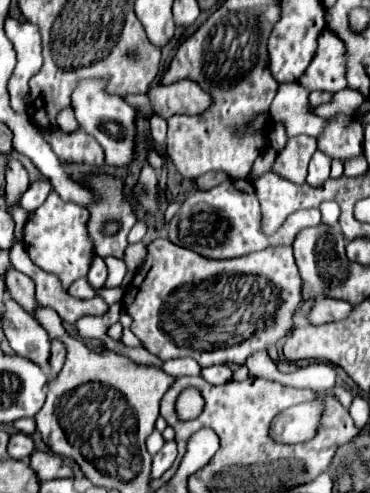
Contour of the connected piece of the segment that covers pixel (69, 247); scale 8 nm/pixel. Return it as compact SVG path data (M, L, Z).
M50 192L42 206L28 214L28 222L24 226L24 246L34 264L56 274L64 288L68 288L74 280L84 278L88 274L90 262L94 258L94 242L88 236L88 218L90 212L72 202L64 202L56 192Z

